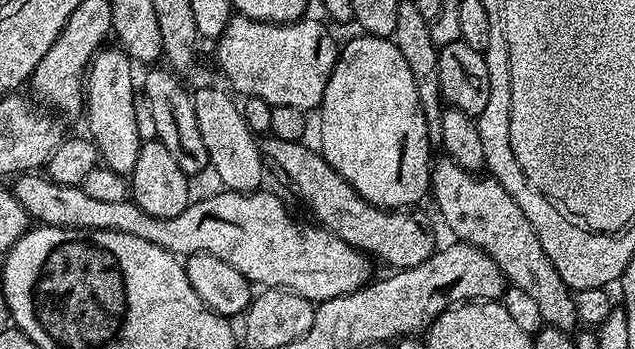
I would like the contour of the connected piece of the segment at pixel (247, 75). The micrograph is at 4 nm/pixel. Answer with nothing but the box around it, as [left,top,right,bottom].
[215,16,341,111]

